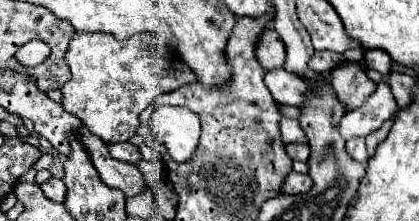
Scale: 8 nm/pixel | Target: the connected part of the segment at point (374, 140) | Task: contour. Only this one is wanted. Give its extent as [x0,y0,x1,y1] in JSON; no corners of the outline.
[365,108,400,160]

